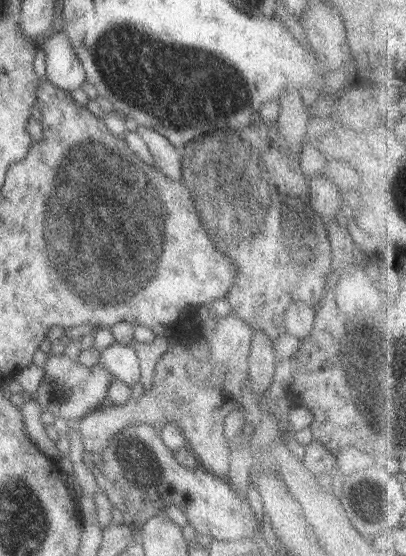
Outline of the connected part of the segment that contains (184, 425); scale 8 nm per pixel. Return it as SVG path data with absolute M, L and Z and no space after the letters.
M226 315L218 318L211 328L203 333L203 341L206 346L205 358L196 359L187 346L178 343L169 347L158 360L158 365L154 366L151 387L143 391L138 398L128 398L123 404L111 405L105 408L97 408L87 413L80 419L69 423L72 429L79 433L80 441L84 452L101 453L109 447L110 441L119 435L121 431L133 425L149 425L158 434L166 424L176 424L182 435L185 437L189 448L193 451L193 456L197 459L198 466L206 472L210 472L218 477L224 477L227 472L229 451L227 442L222 433L223 419L228 413L236 411L244 413L245 409L241 403L241 389L247 379L248 354L251 344L251 329L236 317Z

